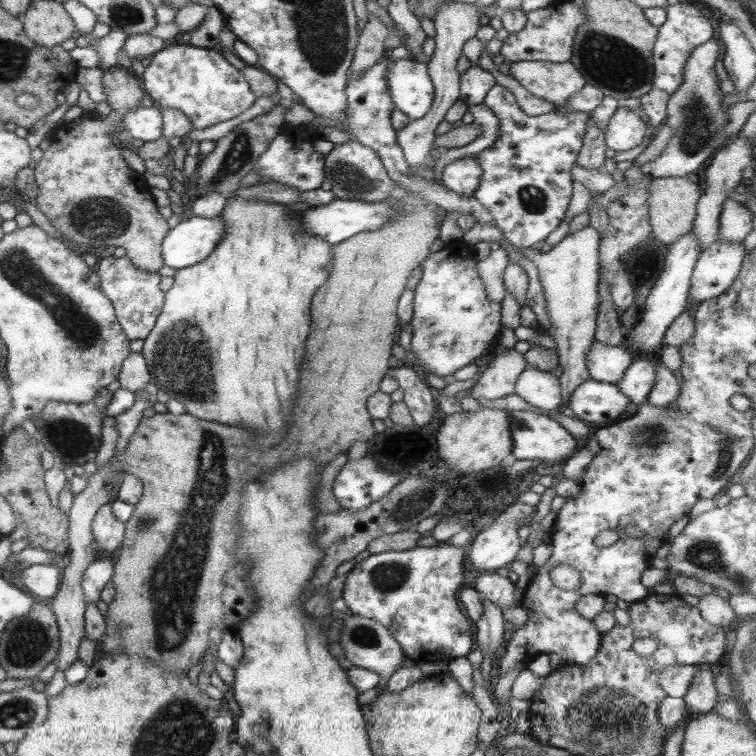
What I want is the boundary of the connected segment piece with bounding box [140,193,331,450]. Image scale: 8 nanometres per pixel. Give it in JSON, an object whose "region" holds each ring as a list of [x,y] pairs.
{"region":[[[232,193],[225,197],[224,210],[219,216],[224,218],[224,226],[226,226],[221,240],[202,262],[187,268],[180,268],[175,272],[173,285],[164,293],[161,312],[155,318],[155,324],[149,334],[143,338],[144,344],[140,352],[147,362],[147,372],[149,372],[151,383],[157,386],[157,390],[166,392],[169,398],[181,402],[189,416],[194,416],[199,420],[209,420],[209,422],[213,420],[219,424],[249,428],[257,436],[257,440],[251,442],[249,448],[265,450],[265,448],[275,446],[277,440],[281,440],[281,436],[285,434],[285,420],[289,418],[293,396],[297,394],[297,364],[301,364],[301,356],[305,356],[305,350],[301,346],[309,330],[309,302],[311,302],[313,292],[316,292],[317,288],[320,288],[328,278],[331,269],[331,252],[329,252],[331,246],[323,240],[308,238],[298,228],[295,212],[283,204],[273,204],[265,200],[242,200],[237,194]]]}

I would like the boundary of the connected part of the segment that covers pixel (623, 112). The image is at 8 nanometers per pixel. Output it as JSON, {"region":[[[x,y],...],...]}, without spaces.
{"region":[[[617,107],[609,117],[604,134],[605,146],[614,152],[623,152],[639,146],[643,136],[649,132],[646,124],[638,117],[637,111]]]}

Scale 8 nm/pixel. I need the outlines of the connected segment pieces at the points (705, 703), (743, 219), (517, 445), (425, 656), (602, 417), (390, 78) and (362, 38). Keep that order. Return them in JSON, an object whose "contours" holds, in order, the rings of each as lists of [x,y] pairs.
{"contours":[[[[703,663],[698,666],[698,671],[689,683],[687,693],[682,697],[689,713],[713,712],[717,707],[714,676],[709,669],[711,664]]],[[[727,198],[719,216],[718,240],[725,240],[730,244],[742,243],[753,229],[753,222],[754,216],[745,205]]],[[[511,410],[509,413],[509,435],[513,439],[510,454],[516,460],[543,460],[545,465],[550,465],[555,460],[563,460],[565,456],[573,454],[575,439],[559,423],[547,415],[537,414],[526,410]]],[[[441,542],[432,547],[416,546],[404,551],[387,551],[370,554],[367,558],[356,562],[345,574],[341,597],[353,615],[375,620],[389,630],[401,647],[403,654],[415,662],[433,662],[464,656],[473,646],[473,634],[467,618],[459,609],[457,592],[463,584],[463,557],[461,547]]],[[[587,379],[573,390],[567,407],[573,418],[605,427],[627,415],[628,404],[617,385]]],[[[391,58],[385,68],[385,82],[394,108],[403,112],[409,121],[419,120],[429,112],[434,88],[426,63]]],[[[368,14],[368,21],[358,33],[358,42],[350,62],[348,79],[357,77],[361,71],[372,67],[384,58],[384,39],[387,36],[389,36],[389,28],[383,22],[379,22],[376,17]]]]}

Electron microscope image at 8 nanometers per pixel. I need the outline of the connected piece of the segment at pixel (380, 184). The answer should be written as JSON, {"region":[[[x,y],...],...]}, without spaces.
{"region":[[[349,140],[345,143],[333,144],[332,149],[323,156],[323,182],[321,190],[329,190],[333,196],[341,200],[358,200],[366,203],[377,203],[393,195],[396,184],[387,176],[386,170],[372,148],[367,148],[359,141]]]}

